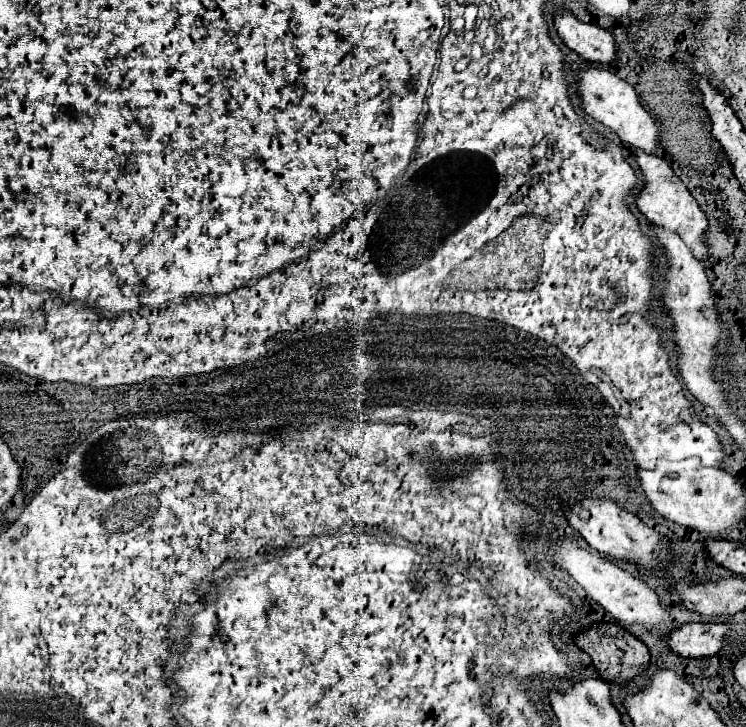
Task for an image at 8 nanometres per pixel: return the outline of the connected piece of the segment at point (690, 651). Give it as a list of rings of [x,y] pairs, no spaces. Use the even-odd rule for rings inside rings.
[[[686,624],[668,636],[672,652],[690,658],[714,656],[726,642],[726,624]]]

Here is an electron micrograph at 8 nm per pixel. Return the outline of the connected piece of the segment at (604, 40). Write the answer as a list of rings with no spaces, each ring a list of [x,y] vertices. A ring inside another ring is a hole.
[[[558,12],[554,22],[564,44],[576,50],[582,58],[592,62],[602,62],[602,64],[610,64],[618,60],[620,52],[614,34],[608,32],[606,28],[580,22],[570,12]]]

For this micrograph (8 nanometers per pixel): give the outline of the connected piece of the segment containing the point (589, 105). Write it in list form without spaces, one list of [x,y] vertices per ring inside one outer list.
[[[588,68],[588,70],[580,72],[578,84],[580,84],[578,92],[582,96],[582,106],[592,118],[596,118],[602,124],[606,124],[608,128],[612,128],[620,136],[620,140],[624,140],[626,144],[630,144],[638,150],[644,150],[644,152],[656,150],[654,136],[658,136],[658,124],[644,110],[636,90],[628,82],[620,80],[612,72],[604,72],[604,68]]]

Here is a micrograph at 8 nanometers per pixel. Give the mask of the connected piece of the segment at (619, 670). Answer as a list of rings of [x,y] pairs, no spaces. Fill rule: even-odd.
[[[596,624],[586,632],[578,634],[576,644],[592,656],[592,662],[600,676],[612,684],[628,684],[640,672],[646,672],[650,666],[650,650],[646,648],[646,644],[642,644],[640,638],[632,636],[620,624]]]

